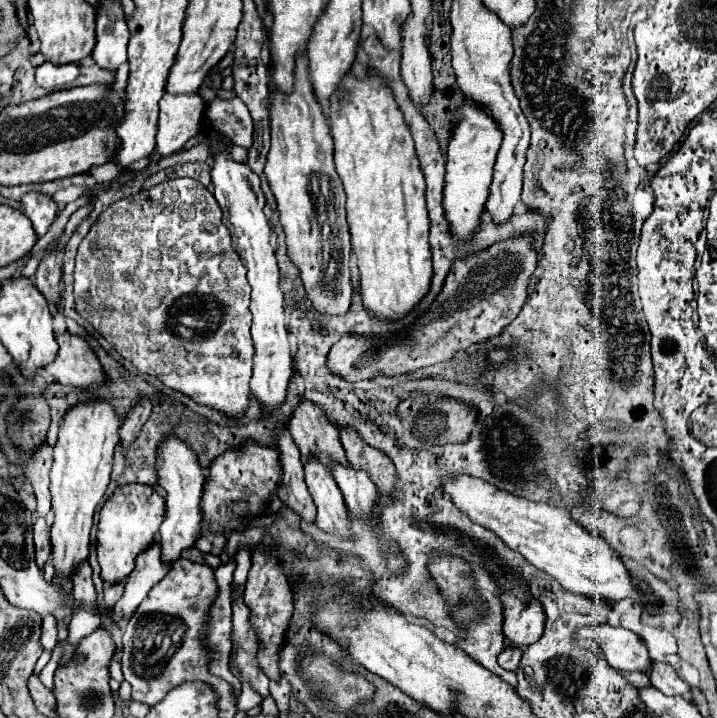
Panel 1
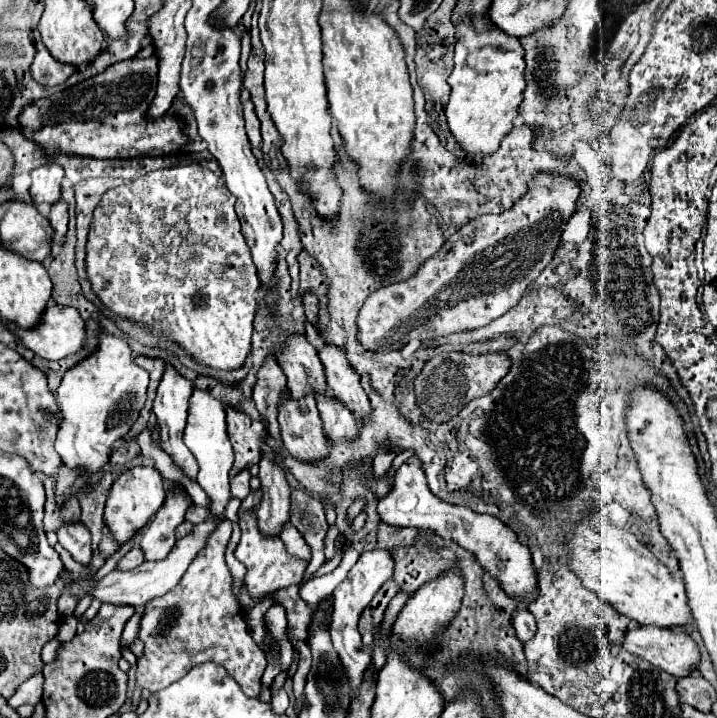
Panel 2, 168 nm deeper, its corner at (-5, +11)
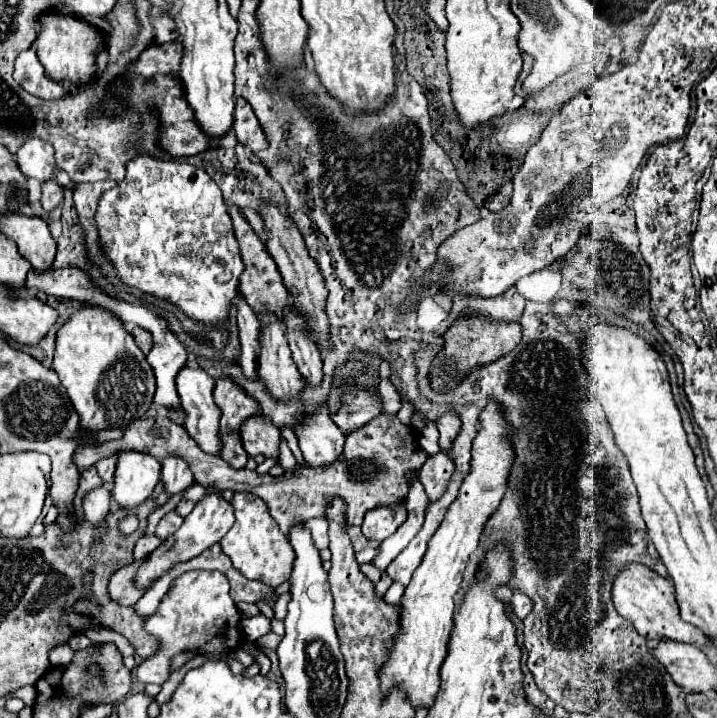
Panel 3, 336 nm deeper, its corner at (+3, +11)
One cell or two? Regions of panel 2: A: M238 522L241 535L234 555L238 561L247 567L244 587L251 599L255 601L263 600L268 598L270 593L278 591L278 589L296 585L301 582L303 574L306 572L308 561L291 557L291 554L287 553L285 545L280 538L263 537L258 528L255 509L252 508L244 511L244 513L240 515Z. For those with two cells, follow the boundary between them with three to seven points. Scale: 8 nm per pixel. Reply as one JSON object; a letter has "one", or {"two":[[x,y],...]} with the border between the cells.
{"A":"one"}

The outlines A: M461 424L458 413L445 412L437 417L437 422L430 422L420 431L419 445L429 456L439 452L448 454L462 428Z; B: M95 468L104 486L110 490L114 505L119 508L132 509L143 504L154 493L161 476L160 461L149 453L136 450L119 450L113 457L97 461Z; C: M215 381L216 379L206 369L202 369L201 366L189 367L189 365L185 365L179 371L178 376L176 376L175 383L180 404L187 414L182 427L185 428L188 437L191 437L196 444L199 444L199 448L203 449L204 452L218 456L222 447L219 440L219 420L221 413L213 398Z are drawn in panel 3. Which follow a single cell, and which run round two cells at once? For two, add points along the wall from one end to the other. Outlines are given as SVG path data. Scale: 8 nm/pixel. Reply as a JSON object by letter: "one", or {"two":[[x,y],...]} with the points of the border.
{"A":{"two":[[436,422],[439,433],[438,446],[441,451]]},"B":{"two":[[113,456],[116,463],[111,490]]},"C":"one"}

